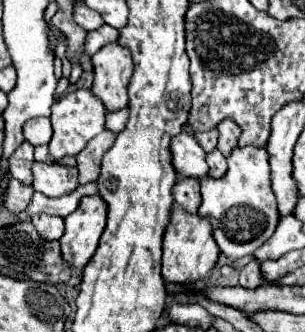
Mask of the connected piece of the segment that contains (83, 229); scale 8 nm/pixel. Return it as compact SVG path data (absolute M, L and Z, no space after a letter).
M100 195L82 197L78 209L66 217L66 231L60 239L62 257L76 269L82 269L98 247L106 225L108 205Z

